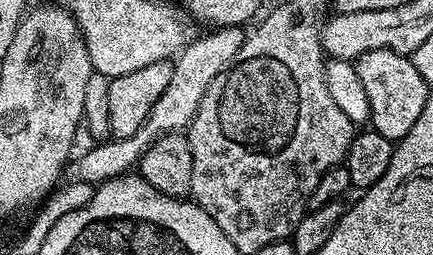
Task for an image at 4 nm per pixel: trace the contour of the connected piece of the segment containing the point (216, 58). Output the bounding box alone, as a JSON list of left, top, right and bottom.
[65,28,242,186]

